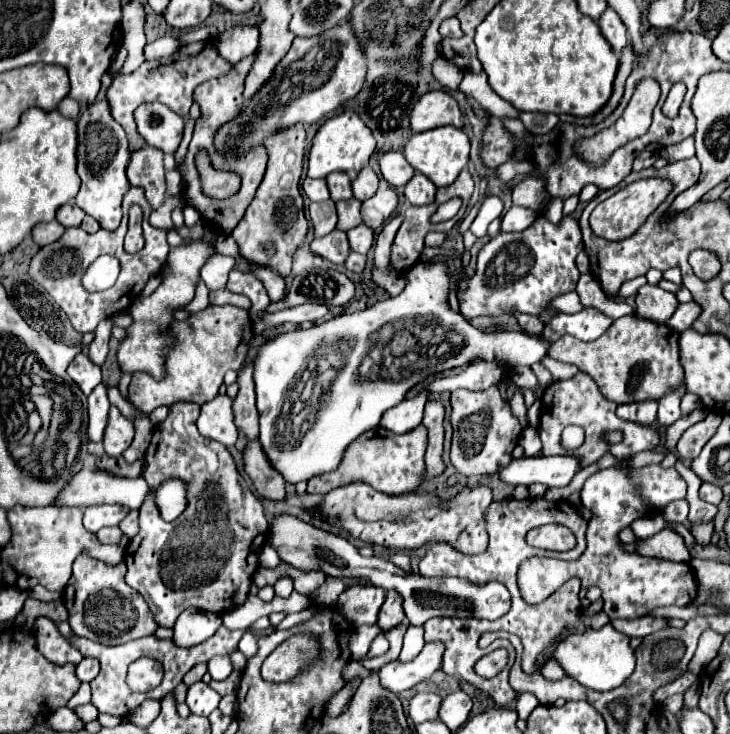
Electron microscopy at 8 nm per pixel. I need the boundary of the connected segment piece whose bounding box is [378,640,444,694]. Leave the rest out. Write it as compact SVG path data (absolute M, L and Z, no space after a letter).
M426 642L422 652L410 660L410 662L400 662L392 660L384 664L378 674L380 674L380 684L386 686L386 690L398 694L402 690L410 690L418 682L430 678L440 666L442 666L442 652L444 644L442 642Z

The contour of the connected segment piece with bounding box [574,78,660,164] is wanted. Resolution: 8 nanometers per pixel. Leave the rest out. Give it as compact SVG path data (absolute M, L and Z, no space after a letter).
M642 78L642 80L636 84L634 94L632 94L632 98L630 98L630 102L628 102L624 114L620 116L620 120L616 120L610 128L604 128L604 130L600 130L600 132L596 132L594 136L580 138L580 140L576 142L576 146L574 146L576 156L582 158L586 164L604 164L616 148L624 146L624 144L630 142L630 140L640 138L644 132L648 132L648 126L650 126L650 122L652 122L652 110L654 110L654 106L656 106L658 98L660 98L660 84L658 84L654 78Z

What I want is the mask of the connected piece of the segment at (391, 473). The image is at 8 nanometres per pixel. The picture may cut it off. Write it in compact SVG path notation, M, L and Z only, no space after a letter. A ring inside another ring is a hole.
M422 424L406 434L394 434L386 428L378 428L376 434L374 430L370 430L362 434L356 442L352 442L352 446L348 446L340 466L334 472L312 478L308 482L308 492L326 494L328 490L340 488L342 484L360 480L384 494L406 494L416 490L420 486L420 478L424 478L424 454L426 454L426 428Z

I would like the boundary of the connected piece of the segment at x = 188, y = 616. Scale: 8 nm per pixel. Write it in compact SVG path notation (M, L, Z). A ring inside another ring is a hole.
M188 608L178 616L174 624L174 642L176 646L182 646L182 648L196 646L208 640L210 636L214 636L220 624L222 624L220 614Z

